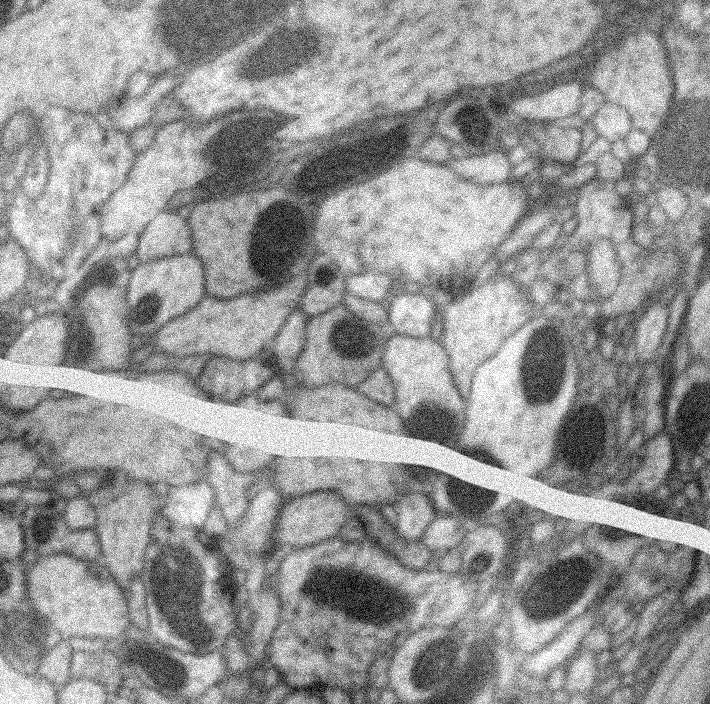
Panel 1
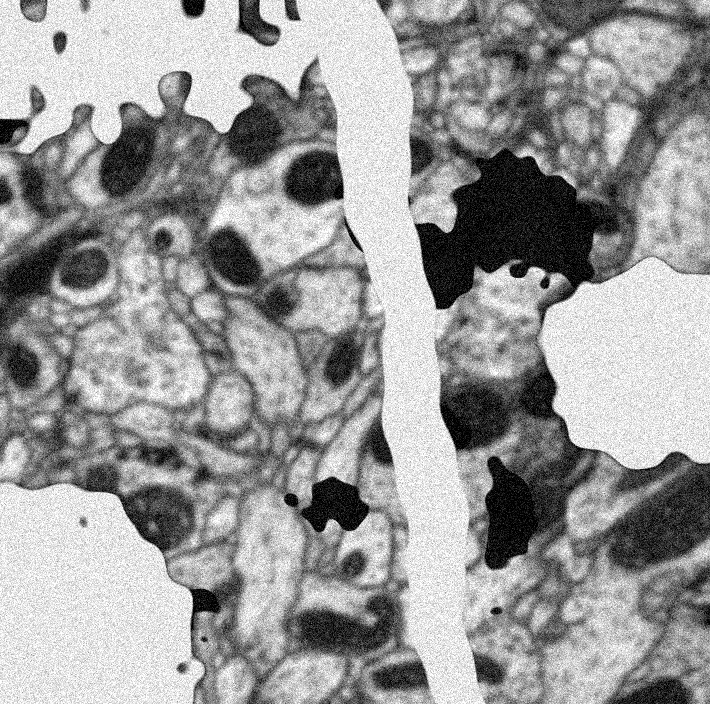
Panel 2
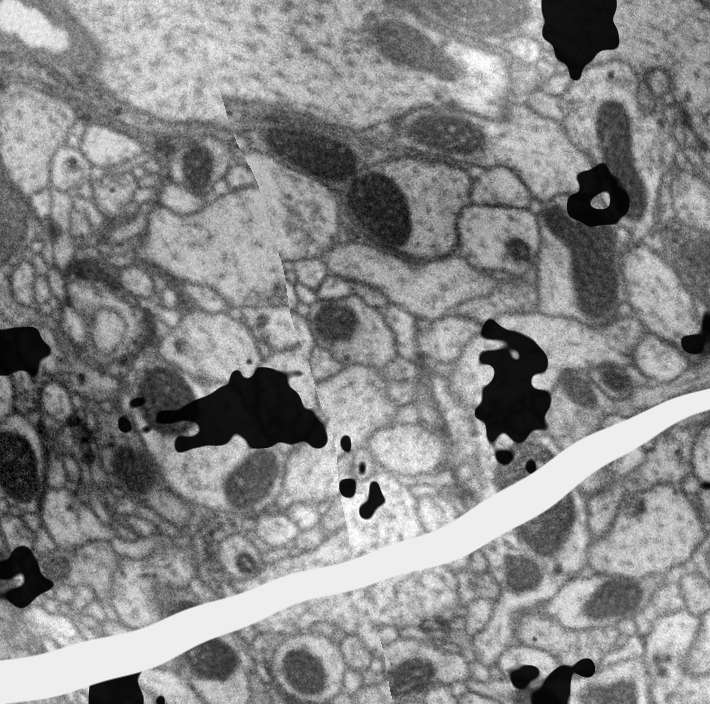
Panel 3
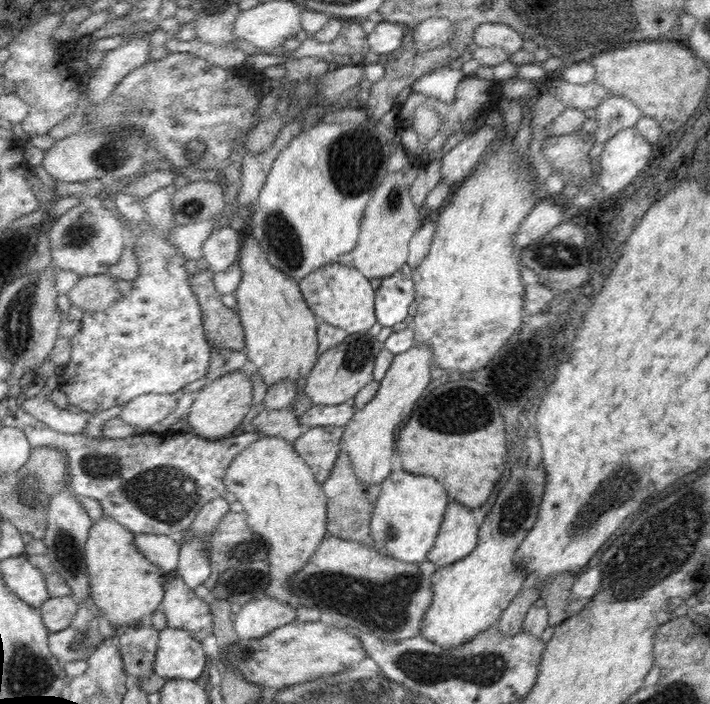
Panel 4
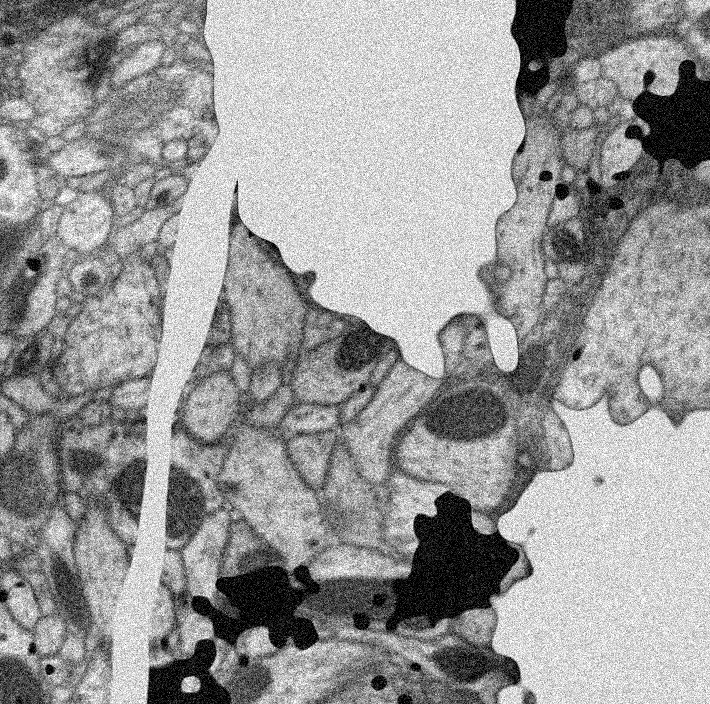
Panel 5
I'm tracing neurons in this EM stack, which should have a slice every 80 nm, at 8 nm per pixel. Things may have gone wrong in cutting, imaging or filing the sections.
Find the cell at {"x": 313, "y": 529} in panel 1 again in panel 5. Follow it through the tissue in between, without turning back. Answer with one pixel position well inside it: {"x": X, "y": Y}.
{"x": 210, "y": 408}

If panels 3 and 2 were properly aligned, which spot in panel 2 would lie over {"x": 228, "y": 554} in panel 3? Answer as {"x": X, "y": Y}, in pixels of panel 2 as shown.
{"x": 171, "y": 223}

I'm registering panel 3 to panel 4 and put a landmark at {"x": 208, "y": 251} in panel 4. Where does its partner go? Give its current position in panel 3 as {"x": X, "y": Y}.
{"x": 281, "y": 543}

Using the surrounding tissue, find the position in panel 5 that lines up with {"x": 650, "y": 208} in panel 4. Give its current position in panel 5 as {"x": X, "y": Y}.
{"x": 637, "y": 210}

